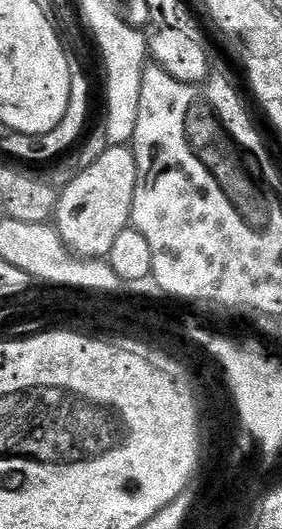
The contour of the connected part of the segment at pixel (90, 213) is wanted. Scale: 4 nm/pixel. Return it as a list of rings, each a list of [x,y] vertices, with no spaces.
[[[126,144],[105,148],[88,169],[83,169],[58,194],[53,225],[72,254],[103,259],[110,254],[113,239],[131,225],[135,189],[141,180],[141,165]]]

